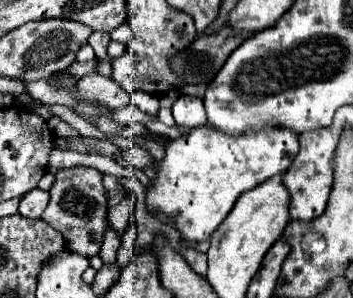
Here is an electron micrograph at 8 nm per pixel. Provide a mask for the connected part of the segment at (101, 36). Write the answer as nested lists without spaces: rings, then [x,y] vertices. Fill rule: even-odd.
[[[94,31],[94,33],[90,35],[88,43],[92,45],[92,49],[94,49],[94,53],[96,53],[98,59],[102,59],[102,61],[108,61],[108,59],[110,59],[108,53],[106,53],[106,47],[108,47],[108,43],[110,43],[110,35],[108,35],[108,33]]]

